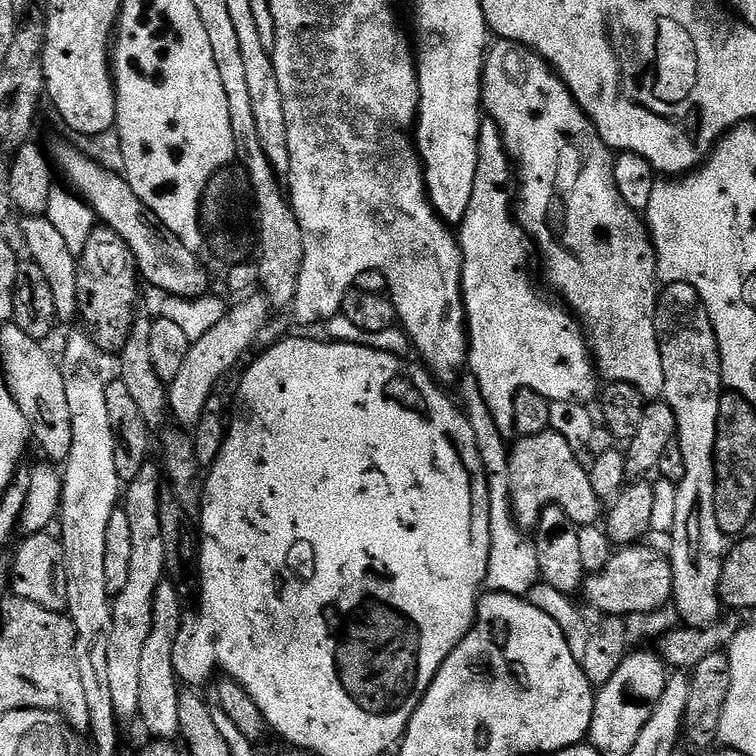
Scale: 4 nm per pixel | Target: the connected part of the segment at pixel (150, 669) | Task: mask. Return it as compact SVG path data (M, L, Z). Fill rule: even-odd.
M162 582L153 596L152 625L146 646L142 649L142 659L138 673L138 720L144 723L149 737L157 740L172 740L179 737L178 698L182 691L174 670L174 646L182 623L180 612L181 589L171 582Z

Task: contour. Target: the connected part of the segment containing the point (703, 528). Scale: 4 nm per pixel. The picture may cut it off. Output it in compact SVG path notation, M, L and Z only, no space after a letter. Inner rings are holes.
M666 284L659 289L656 297L656 317L652 327L658 338L658 350L662 354L662 374L664 375L663 403L670 406L676 419L675 443L680 445L682 458L686 462L686 474L682 482L676 485L678 503L674 514L674 526L670 533L672 539L672 599L676 612L683 623L690 628L709 628L722 616L720 598L720 579L726 559L726 538L718 530L718 517L714 515L714 490L716 489L716 467L714 466L714 446L718 434L718 406L725 391L722 378L722 362L718 350L718 338L706 314L706 306L694 290L694 286L685 284Z

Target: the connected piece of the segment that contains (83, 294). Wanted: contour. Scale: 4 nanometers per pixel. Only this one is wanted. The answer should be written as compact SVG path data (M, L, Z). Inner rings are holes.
M100 226L92 233L88 245L76 262L78 270L78 316L101 353L119 353L132 328L138 309L132 305L132 295L138 284L136 259L119 234Z

